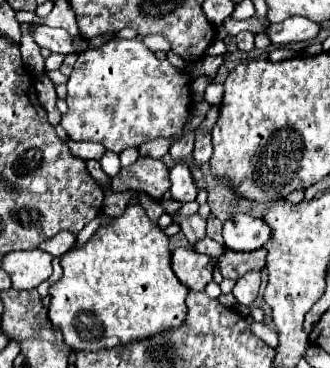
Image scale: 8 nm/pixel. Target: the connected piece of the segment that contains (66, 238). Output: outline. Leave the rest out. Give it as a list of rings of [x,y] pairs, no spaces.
[[[63,231],[63,233],[57,233],[55,237],[47,239],[45,243],[41,243],[41,245],[39,245],[39,249],[43,249],[43,251],[51,253],[53,257],[59,257],[59,255],[67,253],[67,251],[75,245],[75,239],[77,239],[77,237],[75,237],[73,233]]]

